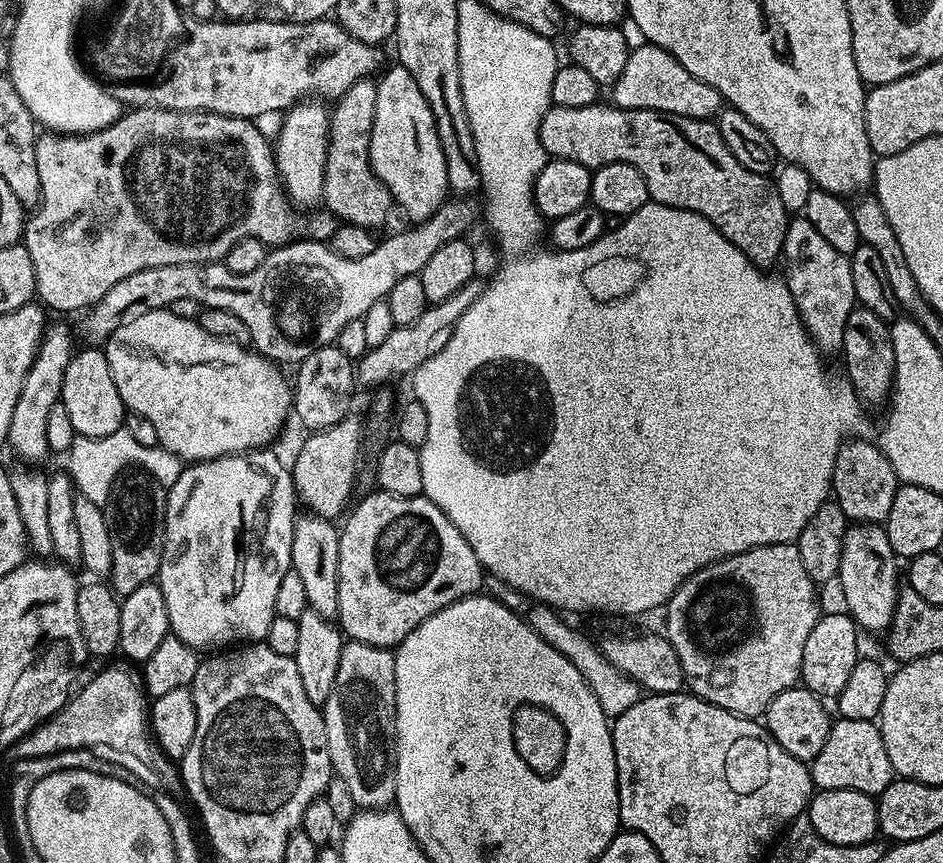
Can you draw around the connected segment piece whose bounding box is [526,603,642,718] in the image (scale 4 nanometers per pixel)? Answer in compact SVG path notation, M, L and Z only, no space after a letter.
M533 603L526 613L528 624L538 634L538 638L542 638L542 642L550 642L550 646L554 646L554 650L558 650L563 656L570 658L570 662L574 662L578 674L582 674L582 678L586 678L590 690L594 690L594 698L598 698L598 706L602 706L604 713L609 718L626 714L626 710L630 710L630 706L634 706L634 702L640 700L642 695L640 683L634 678L630 678L622 670L618 670L618 666L614 666L614 662L605 658L599 643L594 644L578 629L571 628L560 616L563 615L549 604L538 603Z

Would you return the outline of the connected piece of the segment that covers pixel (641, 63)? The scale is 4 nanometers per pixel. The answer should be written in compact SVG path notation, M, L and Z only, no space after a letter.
M647 42L633 47L626 58L626 70L622 78L610 85L611 103L617 108L637 108L665 112L671 116L685 116L695 120L712 120L721 111L722 101L714 86L706 86L699 78L694 78L678 58L666 50Z

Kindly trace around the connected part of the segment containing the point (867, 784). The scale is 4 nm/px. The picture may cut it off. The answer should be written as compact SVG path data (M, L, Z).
M837 719L818 758L810 761L812 782L820 790L858 790L873 798L890 786L894 773L879 727L871 720Z

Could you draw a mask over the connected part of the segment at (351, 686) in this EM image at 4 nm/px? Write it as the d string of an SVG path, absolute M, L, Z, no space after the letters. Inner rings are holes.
M348 640L338 662L334 690L322 706L330 762L335 776L347 783L351 797L360 810L388 810L396 799L396 665L389 649Z

